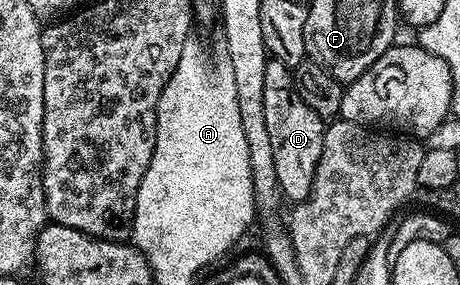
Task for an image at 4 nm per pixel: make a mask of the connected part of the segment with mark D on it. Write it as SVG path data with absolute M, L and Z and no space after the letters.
M268 61L265 68L265 128L269 128L269 144L273 148L273 164L277 171L280 195L288 203L304 202L321 160L325 120L311 113L309 104L301 100L292 67L283 62Z

